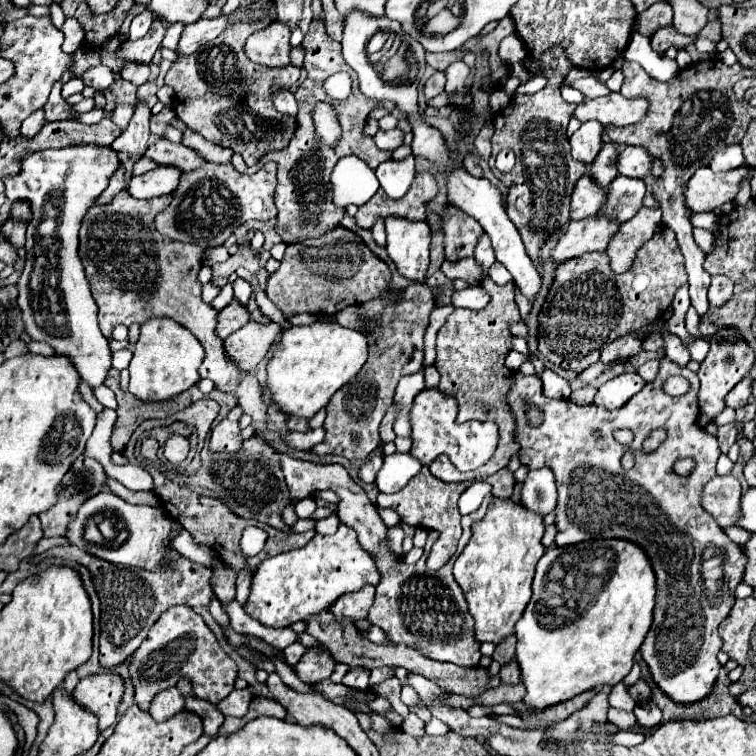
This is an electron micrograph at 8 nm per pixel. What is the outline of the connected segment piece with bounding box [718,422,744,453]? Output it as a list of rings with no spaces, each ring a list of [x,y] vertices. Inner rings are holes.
[[[729,423],[718,429],[718,443],[720,443],[720,451],[728,453],[728,449],[734,445],[736,441],[736,431],[743,427],[744,424]]]

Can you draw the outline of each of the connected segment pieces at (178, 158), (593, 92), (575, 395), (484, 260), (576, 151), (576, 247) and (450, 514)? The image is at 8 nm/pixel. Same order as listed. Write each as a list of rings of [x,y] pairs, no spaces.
[[[160,139],[154,145],[150,145],[146,157],[156,161],[158,165],[172,165],[180,171],[188,171],[204,165],[204,159],[196,151],[184,147],[182,143],[172,143],[166,139]]]
[[[593,74],[575,81],[572,87],[581,91],[588,99],[607,96],[610,93],[606,84],[599,81]]]
[[[586,385],[586,387],[582,387],[582,389],[572,391],[570,399],[572,399],[572,401],[576,401],[576,405],[592,405],[594,395],[596,395],[596,389],[594,389],[594,387],[590,387],[590,385]]]
[[[482,233],[482,237],[478,239],[476,249],[474,249],[474,257],[476,257],[476,261],[482,265],[482,269],[488,269],[488,267],[496,261],[494,249],[492,249],[492,245],[490,245],[490,237],[488,237],[486,233]]]
[[[588,121],[588,123],[584,123],[584,125],[570,137],[572,157],[574,157],[576,161],[582,161],[582,163],[590,165],[590,163],[596,159],[600,147],[602,147],[602,139],[600,139],[602,131],[604,131],[604,129],[602,129],[602,125],[600,125],[598,121]]]
[[[586,217],[580,221],[570,221],[566,233],[558,239],[550,257],[554,263],[564,263],[584,253],[604,251],[618,227],[620,225],[616,225],[614,221],[606,221],[604,217]]]
[[[422,467],[422,471],[416,477],[412,477],[412,481],[408,481],[408,485],[404,489],[400,489],[398,493],[394,493],[394,495],[380,493],[376,505],[378,507],[396,509],[396,513],[400,515],[400,519],[404,523],[408,523],[408,525],[418,525],[418,527],[424,527],[424,529],[436,529],[436,531],[440,531],[439,540],[433,545],[430,557],[426,561],[428,569],[436,571],[436,569],[444,567],[450,561],[450,557],[454,555],[454,551],[456,551],[458,539],[462,535],[458,497],[468,487],[470,487],[470,483],[444,483],[444,481],[438,481],[428,471],[428,467]]]

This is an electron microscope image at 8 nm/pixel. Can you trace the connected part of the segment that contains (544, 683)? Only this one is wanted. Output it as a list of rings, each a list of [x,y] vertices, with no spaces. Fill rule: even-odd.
[[[620,539],[602,541],[600,547],[612,549],[616,553],[616,569],[606,587],[602,587],[602,591],[596,595],[596,601],[584,609],[584,617],[578,617],[572,621],[572,625],[562,625],[560,629],[544,629],[544,625],[536,621],[536,606],[544,592],[551,564],[565,550],[550,547],[536,565],[532,598],[516,623],[516,661],[526,687],[522,701],[528,711],[542,711],[584,691],[620,683],[630,673],[634,655],[652,625],[656,577],[646,553],[638,545]]]

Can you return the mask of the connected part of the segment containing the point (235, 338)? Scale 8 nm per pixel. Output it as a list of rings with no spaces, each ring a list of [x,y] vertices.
[[[248,321],[248,325],[234,331],[224,341],[224,351],[228,353],[228,357],[232,357],[232,361],[236,361],[236,365],[240,365],[240,369],[248,373],[264,359],[266,351],[270,349],[272,341],[280,331],[282,329],[278,323],[260,325],[260,323]]]

